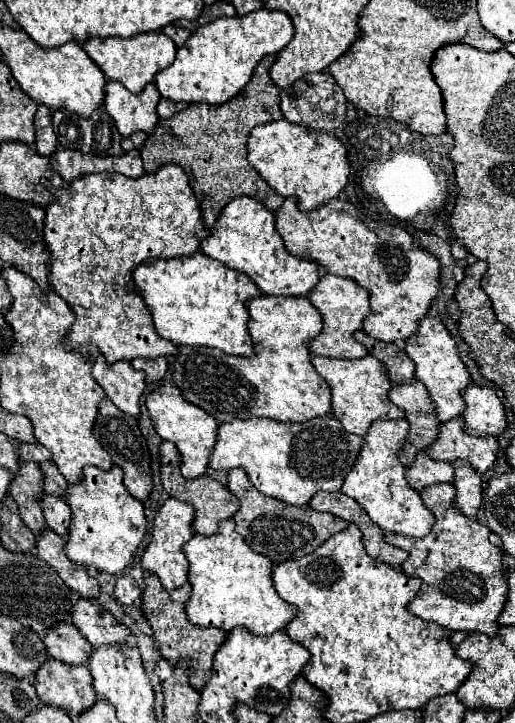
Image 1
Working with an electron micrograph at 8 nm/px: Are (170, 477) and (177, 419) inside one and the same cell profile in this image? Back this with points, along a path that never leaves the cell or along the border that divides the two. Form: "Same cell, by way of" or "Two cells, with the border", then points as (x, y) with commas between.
Two cells, with the border (162, 441), (170, 441), (175, 444), (181, 456), (180, 472), (185, 479), (196, 479), (205, 474)

